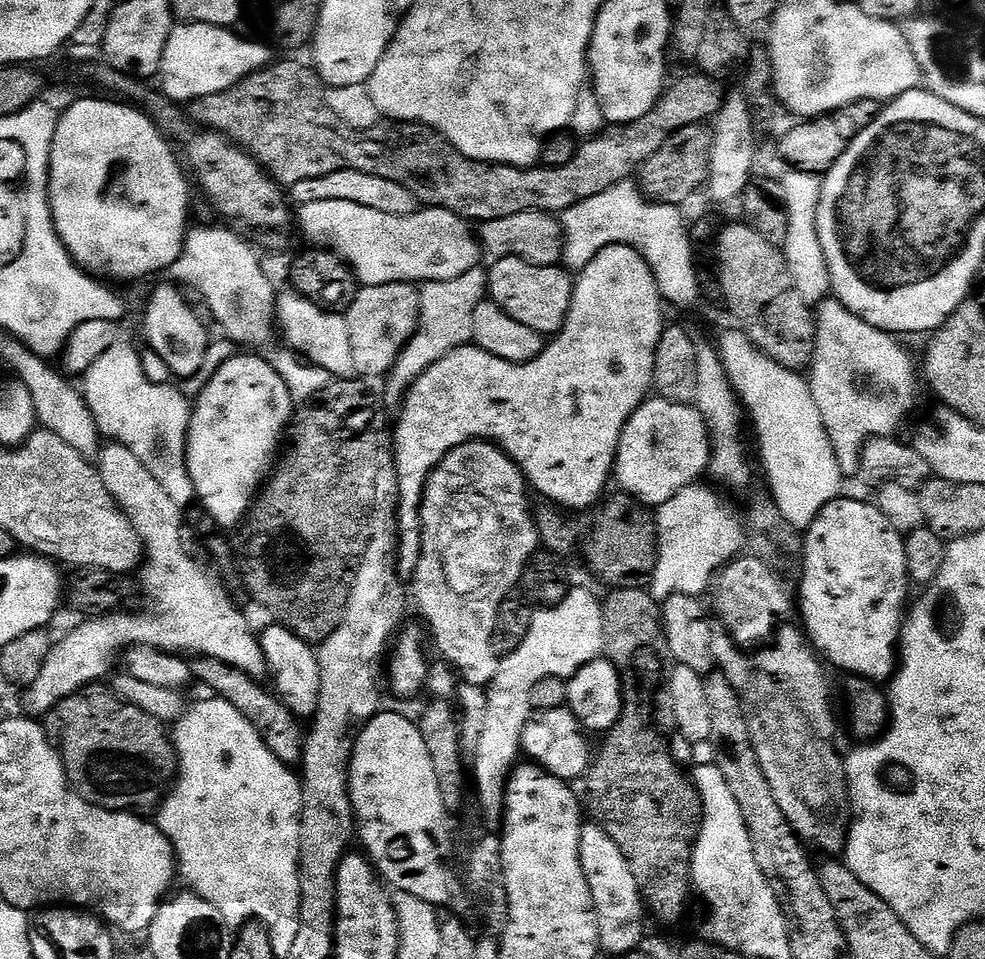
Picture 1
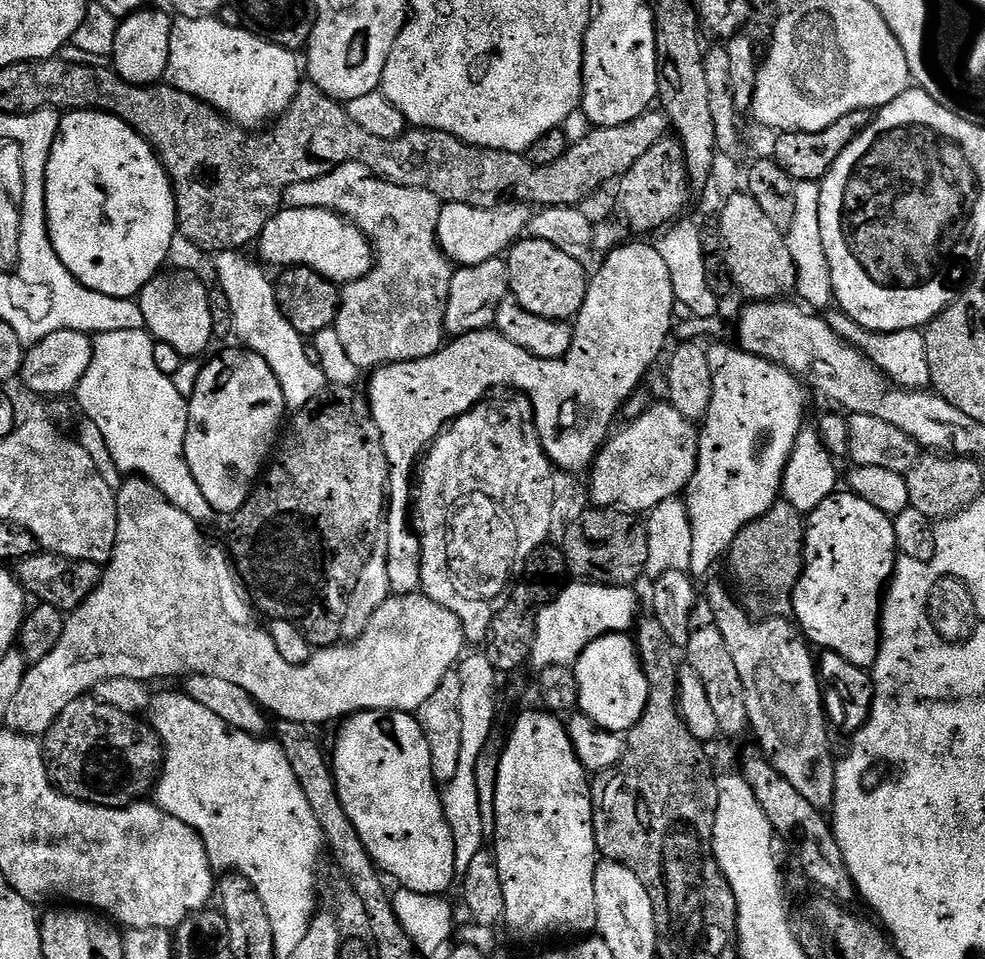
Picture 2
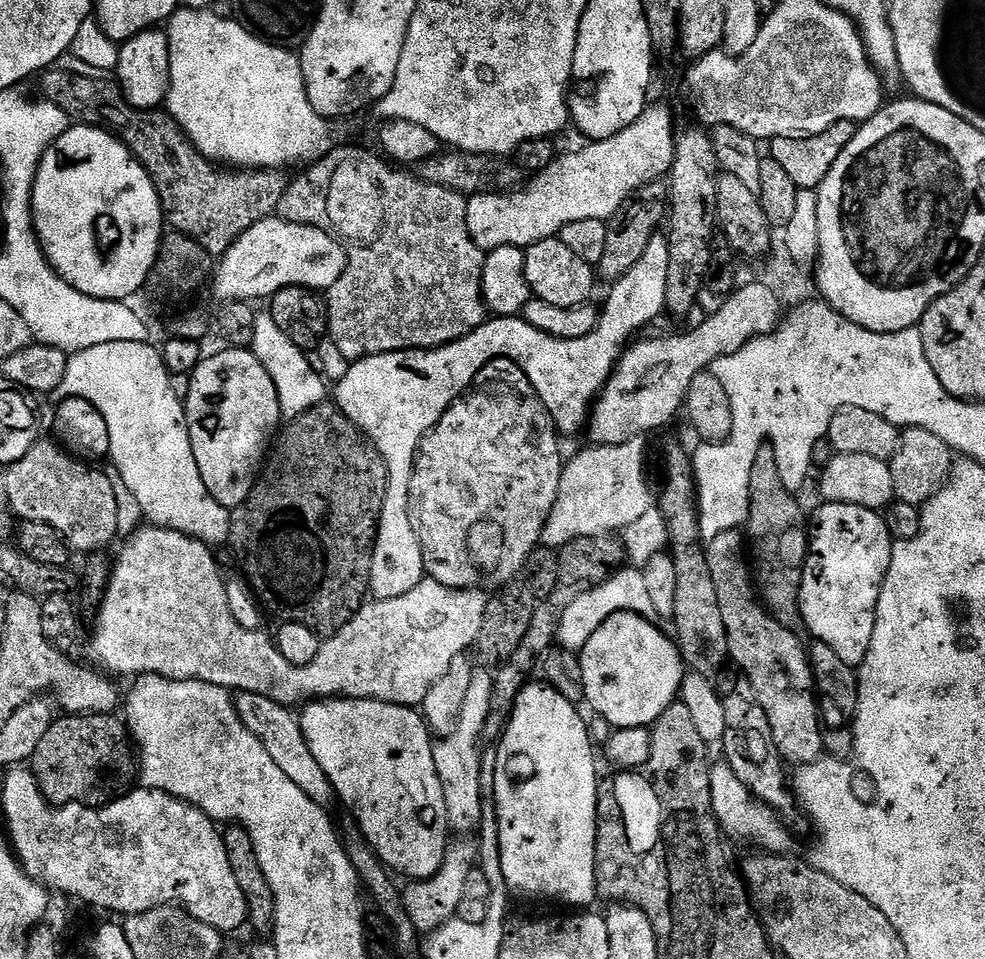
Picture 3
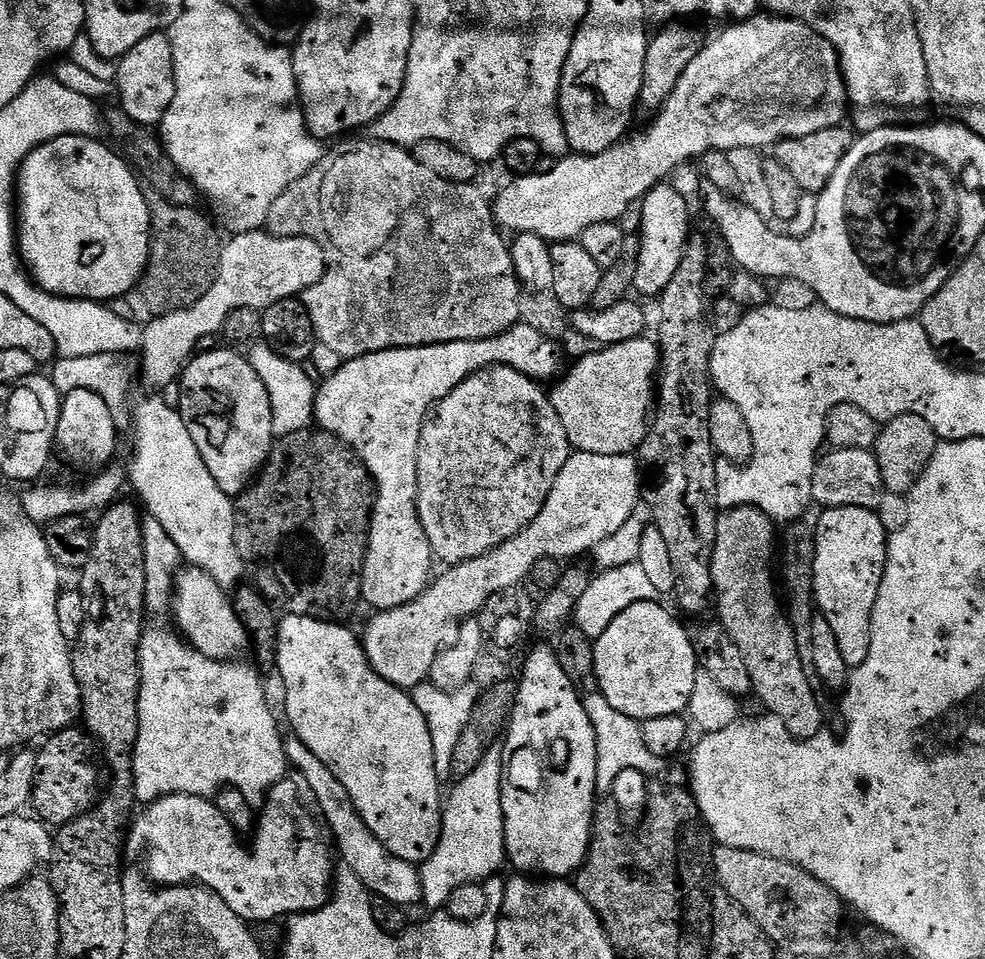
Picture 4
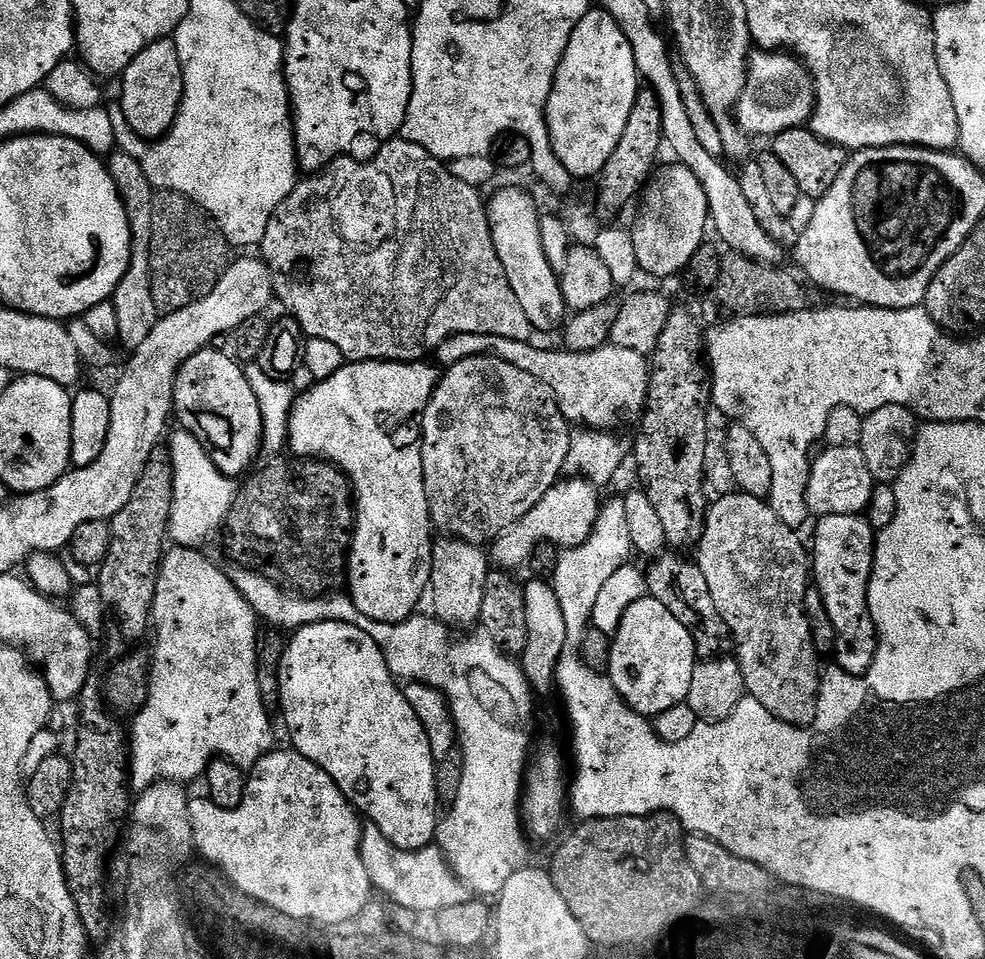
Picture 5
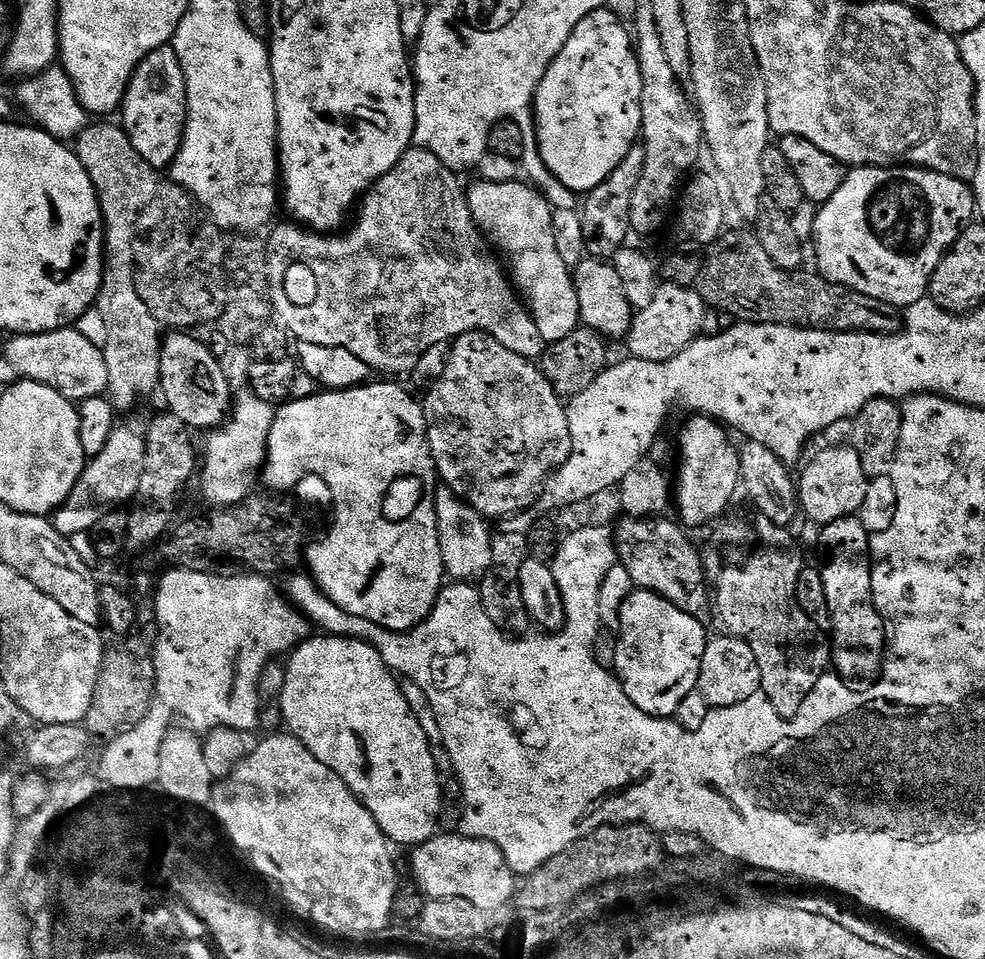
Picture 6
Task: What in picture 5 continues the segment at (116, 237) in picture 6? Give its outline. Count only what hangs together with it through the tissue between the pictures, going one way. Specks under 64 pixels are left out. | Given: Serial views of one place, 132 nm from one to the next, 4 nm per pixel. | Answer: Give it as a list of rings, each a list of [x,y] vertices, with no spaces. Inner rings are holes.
[[[116,150],[107,157],[108,173],[114,178],[114,186],[118,186],[118,194],[126,206],[126,218],[132,235],[132,253],[130,266],[118,282],[116,292],[110,301],[110,309],[116,315],[116,332],[128,350],[135,350],[146,342],[150,330],[154,330],[158,313],[154,306],[152,293],[152,271],[150,270],[150,226],[154,226],[154,189],[151,182],[142,174],[142,166],[130,154]]]

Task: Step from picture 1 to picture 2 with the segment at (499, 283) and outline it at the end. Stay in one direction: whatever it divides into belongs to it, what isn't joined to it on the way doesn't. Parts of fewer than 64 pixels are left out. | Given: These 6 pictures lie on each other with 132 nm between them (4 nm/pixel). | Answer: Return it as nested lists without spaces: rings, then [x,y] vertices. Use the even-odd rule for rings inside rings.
[[[521,238],[508,249],[506,263],[509,293],[522,310],[538,314],[538,318],[565,322],[575,321],[579,316],[590,283],[590,272],[581,261],[570,258],[558,246],[550,246],[550,242]]]

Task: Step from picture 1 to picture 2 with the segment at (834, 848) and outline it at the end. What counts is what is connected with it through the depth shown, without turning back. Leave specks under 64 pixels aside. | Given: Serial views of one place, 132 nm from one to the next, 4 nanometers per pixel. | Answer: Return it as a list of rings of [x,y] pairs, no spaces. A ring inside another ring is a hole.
[[[712,584],[708,588],[706,603],[710,610],[714,610],[714,622],[718,622],[718,630],[726,640],[726,650],[730,650],[734,666],[738,666],[738,678],[742,678],[742,690],[746,698],[748,722],[751,731],[756,731],[755,743],[772,763],[774,770],[786,782],[790,782],[790,786],[794,786],[794,790],[798,790],[798,794],[802,794],[802,798],[806,798],[810,806],[821,810],[831,809],[836,789],[837,761],[832,760],[832,748],[828,745],[828,724],[824,721],[826,700],[822,695],[813,649],[806,643],[805,637],[791,619],[755,619],[745,611],[741,601],[736,596],[735,598],[728,593],[726,585]]]

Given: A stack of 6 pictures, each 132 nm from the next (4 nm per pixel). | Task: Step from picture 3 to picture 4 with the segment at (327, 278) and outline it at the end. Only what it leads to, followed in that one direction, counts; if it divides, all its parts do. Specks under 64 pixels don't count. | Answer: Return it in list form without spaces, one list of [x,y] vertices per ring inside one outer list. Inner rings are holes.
[[[267,230],[258,232],[242,232],[231,237],[232,241],[225,243],[220,250],[220,269],[214,278],[214,286],[198,298],[198,302],[189,308],[183,308],[177,312],[171,312],[165,316],[152,318],[149,324],[143,325],[144,346],[142,357],[142,380],[152,388],[164,388],[167,384],[175,385],[179,381],[187,363],[192,359],[197,351],[199,342],[208,334],[223,333],[224,323],[228,316],[234,314],[236,310],[243,308],[254,308],[263,310],[274,306],[274,302],[291,300],[299,297],[310,286],[314,286],[328,268],[328,263],[324,257],[322,246],[305,236],[295,236],[294,238],[282,238],[273,236]]]

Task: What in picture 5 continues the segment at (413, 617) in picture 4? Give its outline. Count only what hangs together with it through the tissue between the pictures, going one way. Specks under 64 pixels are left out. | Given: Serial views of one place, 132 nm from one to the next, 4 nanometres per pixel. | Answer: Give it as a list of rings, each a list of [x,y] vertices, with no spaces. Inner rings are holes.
[[[575,478],[561,479],[551,490],[518,522],[504,528],[500,535],[490,544],[490,560],[497,569],[516,570],[520,568],[536,552],[539,544],[560,544],[561,549],[573,548],[590,538],[596,525],[596,519],[602,507],[602,496],[599,496],[597,485],[591,480]],[[492,548],[492,552],[491,552]]]

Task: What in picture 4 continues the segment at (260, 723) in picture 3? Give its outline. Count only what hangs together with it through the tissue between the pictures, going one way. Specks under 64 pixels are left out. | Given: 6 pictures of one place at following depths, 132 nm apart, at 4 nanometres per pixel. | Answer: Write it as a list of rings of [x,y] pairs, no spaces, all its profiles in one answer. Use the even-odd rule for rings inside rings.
[[[292,734],[285,739],[284,749],[288,755],[289,765],[295,771],[296,768],[300,771],[299,779],[302,781],[303,787],[307,791],[308,788],[312,791],[312,796],[316,799],[317,806],[320,807],[319,815],[334,841],[335,851],[338,853],[339,859],[340,856],[344,859],[343,867],[354,870],[354,874],[358,874],[358,878],[368,887],[368,891],[373,897],[381,896],[382,899],[389,900],[392,904],[412,904],[415,900],[417,903],[421,899],[419,867],[402,858],[394,858],[390,854],[390,850],[386,850],[382,846],[382,842],[378,842],[378,838],[374,838],[374,834],[368,829],[366,822],[362,822],[350,794],[346,794],[346,786],[342,786],[342,782],[338,782],[338,778],[334,778],[334,774],[330,774],[330,766],[326,766],[326,762],[321,762],[314,755],[314,750],[310,750],[310,746],[306,746],[306,742],[302,742]]]

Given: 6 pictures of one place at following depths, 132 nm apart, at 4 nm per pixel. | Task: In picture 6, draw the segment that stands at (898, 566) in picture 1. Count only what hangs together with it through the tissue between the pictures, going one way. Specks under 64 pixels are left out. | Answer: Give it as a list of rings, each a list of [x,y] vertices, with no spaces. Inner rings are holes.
[[[847,516],[846,518],[838,518],[838,522],[830,522],[823,525],[819,529],[820,532],[820,556],[824,559],[824,564],[819,565],[820,573],[822,574],[822,583],[826,586],[826,602],[830,602],[830,618],[832,623],[830,625],[830,643],[832,646],[832,662],[831,667],[845,681],[856,682],[852,680],[868,680],[864,682],[872,682],[879,677],[880,673],[884,670],[884,654],[886,645],[888,643],[889,633],[886,631],[886,621],[876,608],[876,604],[872,601],[872,558],[870,555],[870,534],[866,530],[866,526],[862,526],[862,522],[856,516]]]

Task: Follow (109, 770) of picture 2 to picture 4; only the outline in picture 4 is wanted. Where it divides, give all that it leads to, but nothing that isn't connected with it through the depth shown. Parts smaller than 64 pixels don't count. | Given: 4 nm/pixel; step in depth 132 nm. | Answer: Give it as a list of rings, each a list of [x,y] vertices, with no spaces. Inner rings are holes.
[[[65,730],[47,737],[46,743],[50,747],[69,747],[68,752],[42,752],[42,750],[36,752],[36,773],[30,804],[33,809],[36,807],[35,815],[48,826],[68,824],[90,804],[88,801],[92,796],[92,764],[88,761],[90,740],[83,731],[75,732]]]

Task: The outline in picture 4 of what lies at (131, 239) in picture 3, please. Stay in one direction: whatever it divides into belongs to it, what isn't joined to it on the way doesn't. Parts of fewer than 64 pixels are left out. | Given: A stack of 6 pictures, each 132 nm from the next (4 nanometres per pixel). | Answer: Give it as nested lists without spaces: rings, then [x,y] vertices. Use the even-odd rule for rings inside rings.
[[[59,136],[34,149],[20,166],[18,173],[18,251],[21,261],[38,287],[55,296],[71,300],[95,300],[112,302],[124,296],[132,287],[141,283],[152,252],[152,209],[150,200],[144,197],[145,189],[129,161],[119,151],[111,152],[99,139],[91,136]]]

